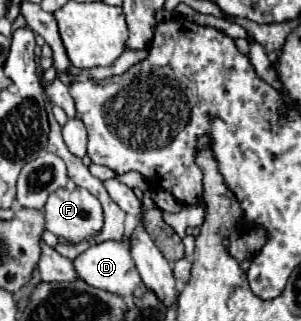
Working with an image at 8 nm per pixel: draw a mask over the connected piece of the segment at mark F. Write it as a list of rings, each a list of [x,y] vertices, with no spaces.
[[[62,188],[52,192],[44,206],[44,214],[46,214],[46,230],[56,234],[58,238],[64,238],[68,244],[80,244],[84,240],[92,242],[104,224],[102,204],[98,204],[98,198],[86,192],[84,188],[72,188],[72,190]]]

